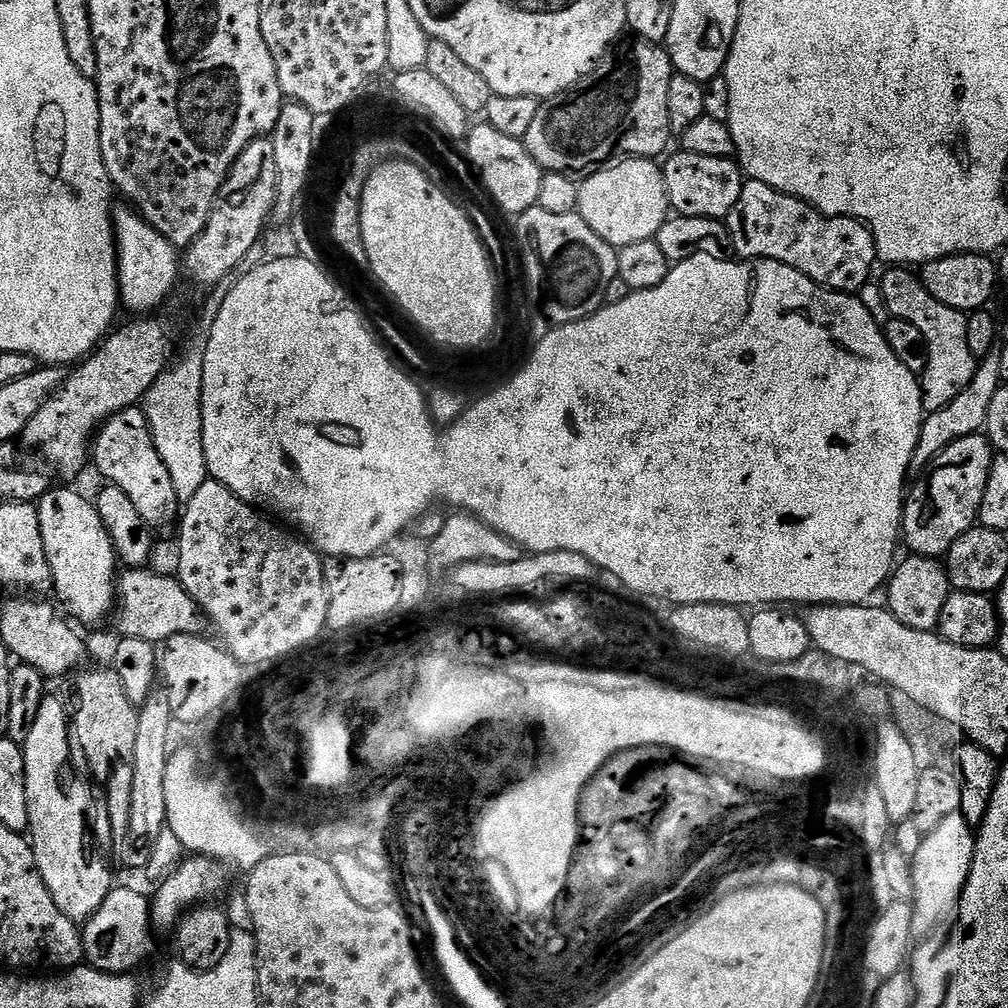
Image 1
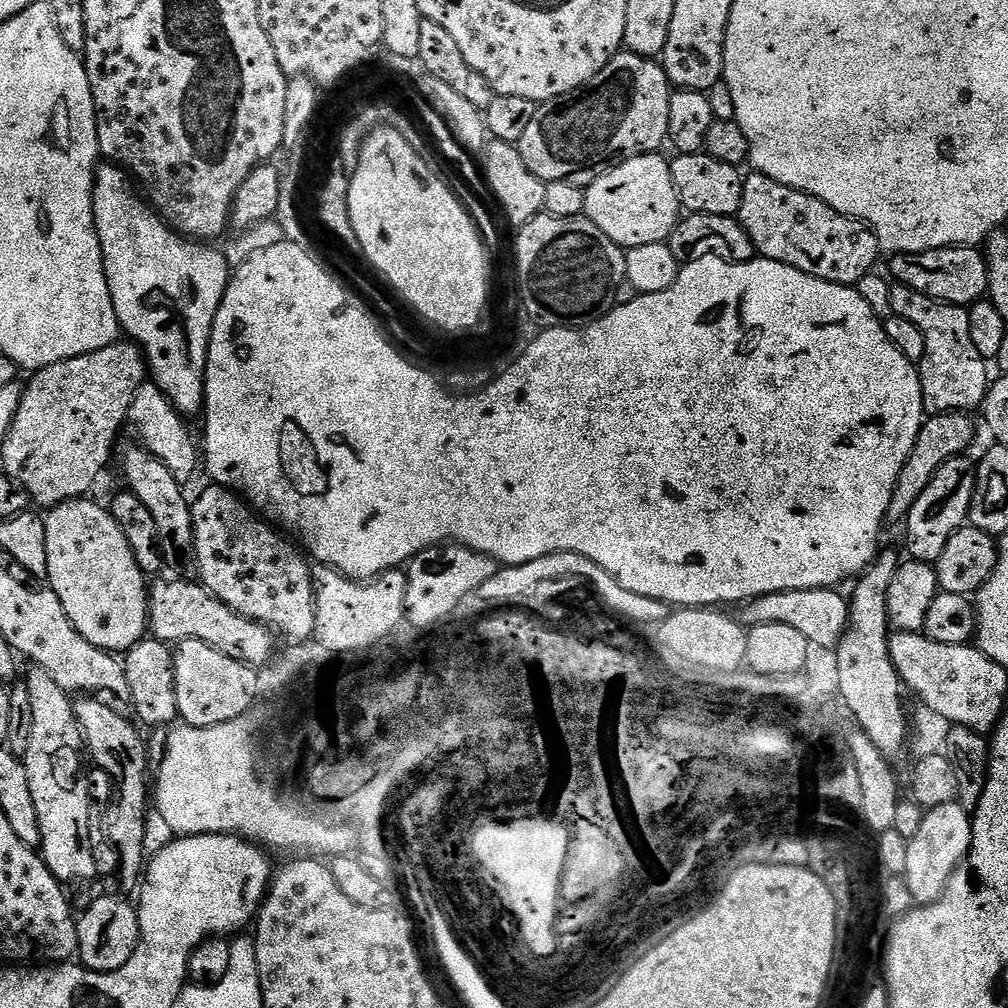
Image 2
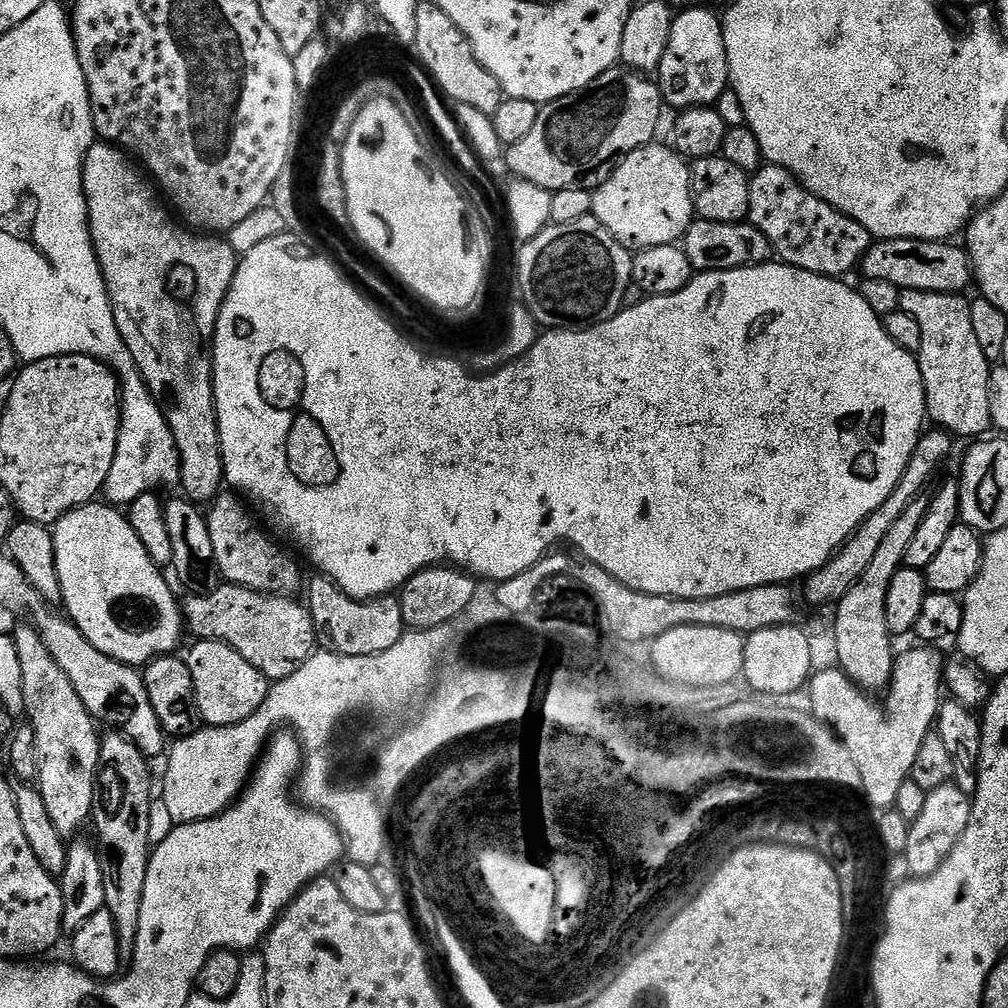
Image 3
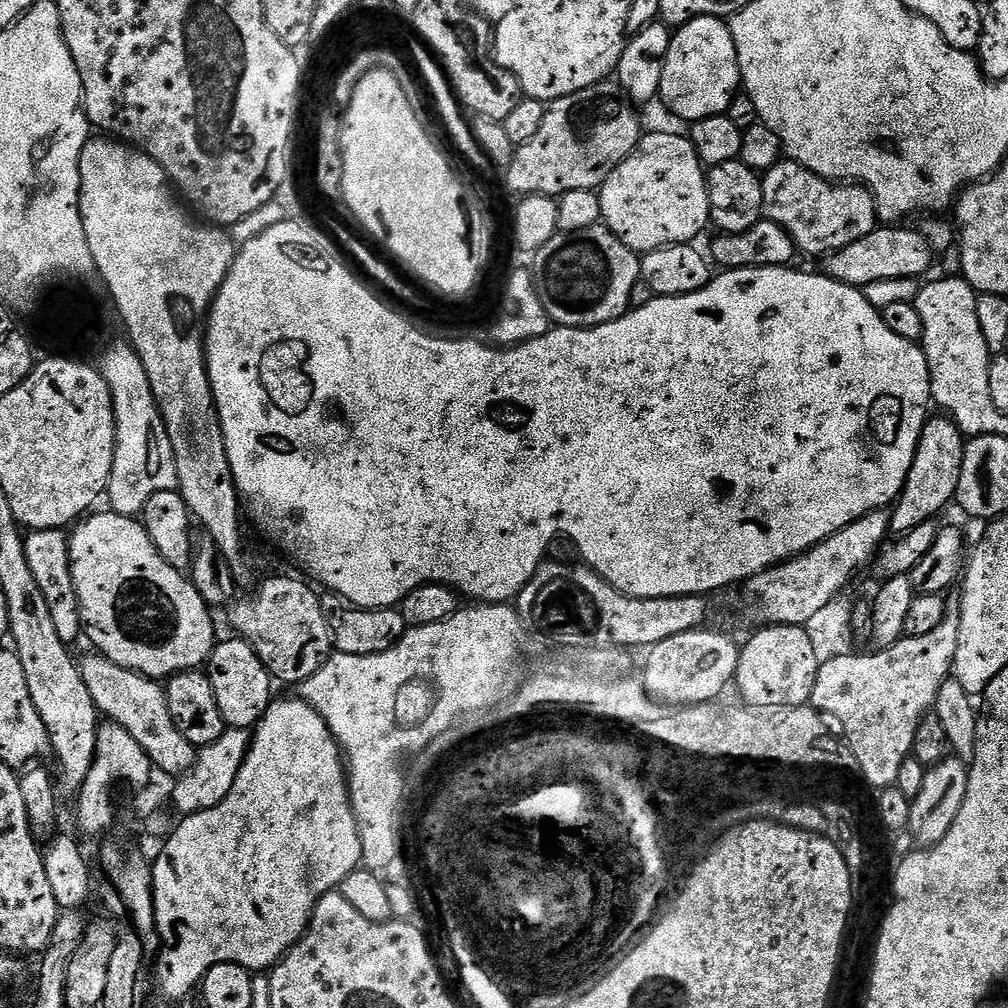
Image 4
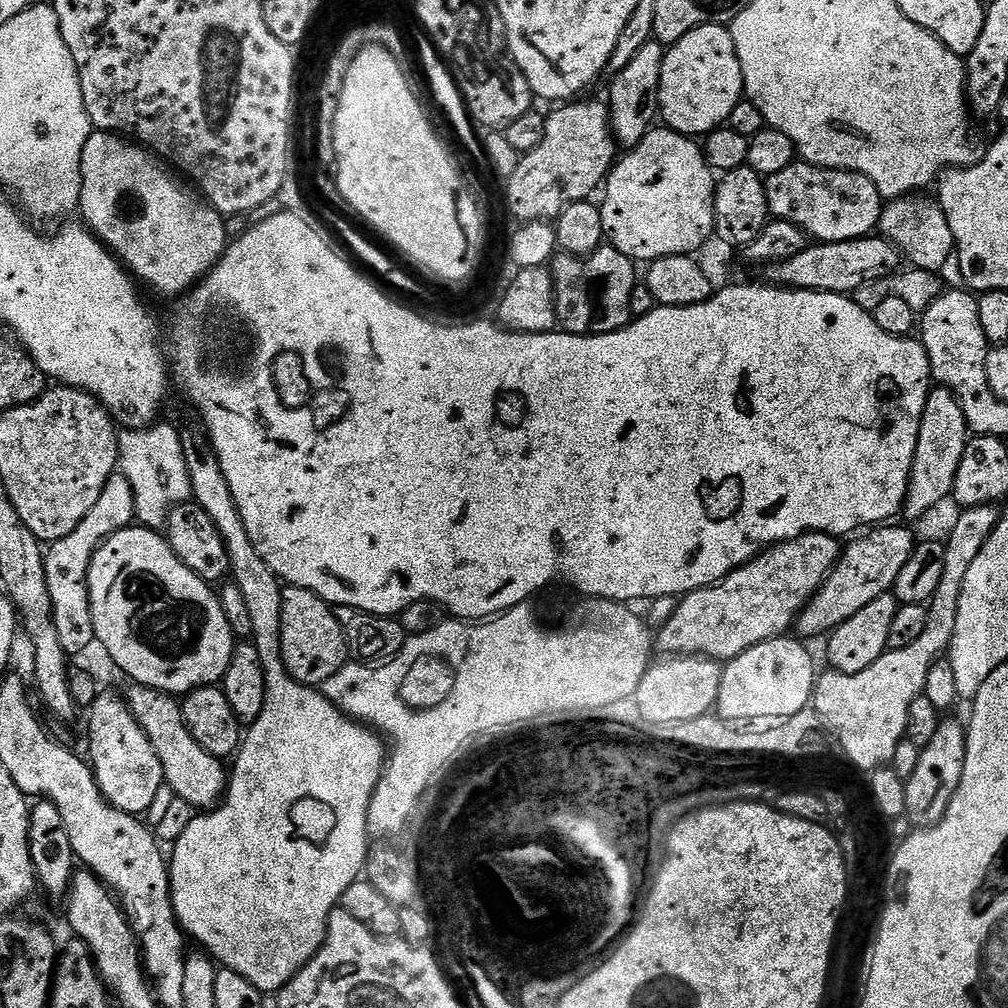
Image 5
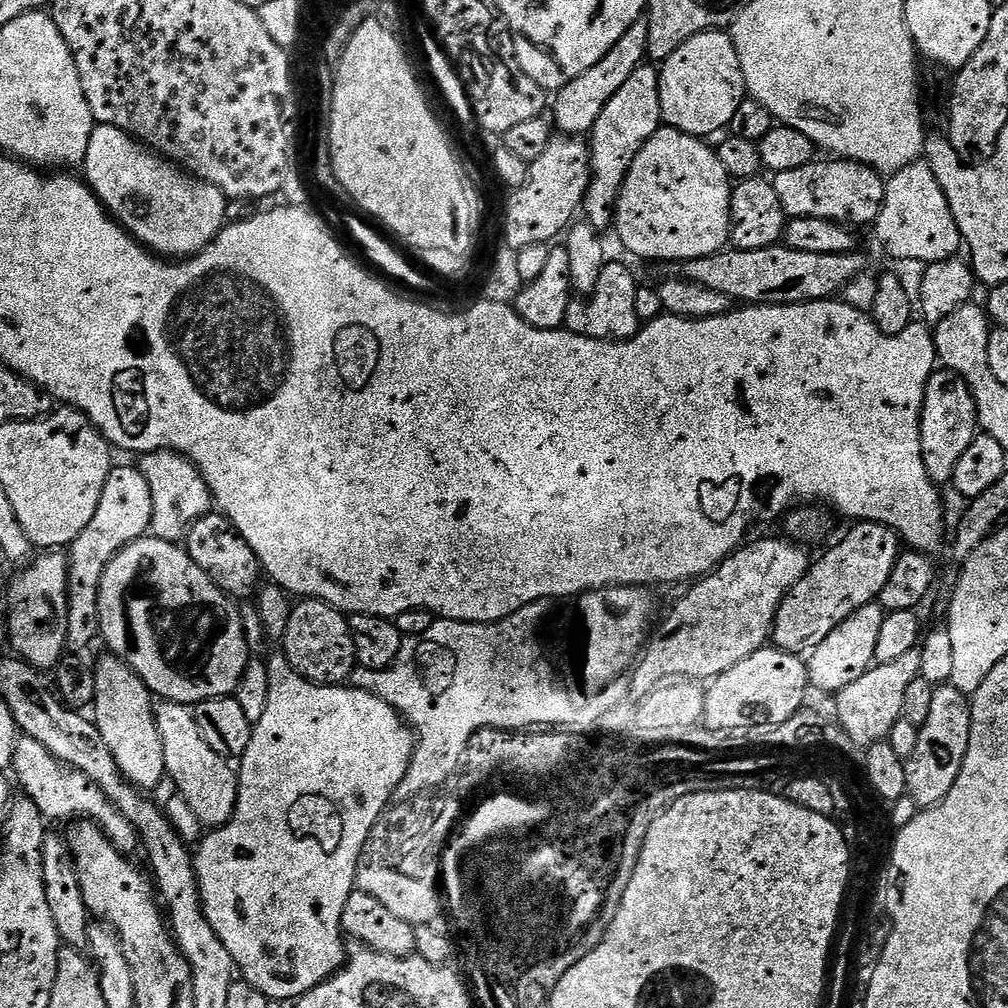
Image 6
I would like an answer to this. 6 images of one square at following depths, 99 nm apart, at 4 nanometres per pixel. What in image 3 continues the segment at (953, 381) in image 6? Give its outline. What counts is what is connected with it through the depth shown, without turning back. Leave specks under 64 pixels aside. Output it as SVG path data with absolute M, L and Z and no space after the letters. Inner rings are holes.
M921 498L910 502L910 506L906 506L902 518L898 518L898 522L894 522L893 528L886 533L886 539L878 545L878 551L874 553L873 560L867 564L862 578L858 578L858 582L854 582L854 586L850 586L850 590L846 590L846 594L834 608L836 621L831 621L830 627L834 643L837 646L837 665L840 671L845 672L852 679L857 688L869 694L875 694L879 688L880 691L887 689L888 685L892 683L894 637L886 622L886 594L890 590L890 582L894 582L894 574L898 574L898 570L905 567L906 550L910 550L910 542L913 540L914 534L918 534L918 526L922 526L924 515L928 513L928 505L929 501Z

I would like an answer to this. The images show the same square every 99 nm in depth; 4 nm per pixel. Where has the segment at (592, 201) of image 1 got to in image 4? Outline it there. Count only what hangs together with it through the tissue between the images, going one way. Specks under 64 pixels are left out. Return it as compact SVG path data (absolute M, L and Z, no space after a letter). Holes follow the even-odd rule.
M672 132L641 135L640 145L605 178L598 191L604 227L609 228L629 250L637 254L653 252L665 244L695 241L695 236L710 224L706 168L687 135L675 136Z

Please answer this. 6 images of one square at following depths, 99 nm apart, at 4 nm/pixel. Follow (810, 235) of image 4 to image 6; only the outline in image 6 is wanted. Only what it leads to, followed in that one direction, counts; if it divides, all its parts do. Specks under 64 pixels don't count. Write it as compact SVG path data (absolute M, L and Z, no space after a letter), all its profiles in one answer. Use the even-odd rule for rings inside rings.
M817 158L806 166L798 166L798 170L782 170L771 177L785 217L822 218L845 226L875 225L883 206L885 177L857 160L824 159L828 160Z

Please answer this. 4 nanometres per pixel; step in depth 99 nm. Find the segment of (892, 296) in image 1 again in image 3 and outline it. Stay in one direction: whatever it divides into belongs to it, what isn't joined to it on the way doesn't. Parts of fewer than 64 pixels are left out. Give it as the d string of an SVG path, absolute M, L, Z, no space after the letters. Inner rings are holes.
M903 289L899 311L910 314L922 326L922 346L918 353L926 416L937 429L951 432L953 437L980 438L992 428L990 418L990 374L993 365L982 354L974 326L970 322L970 303L960 294L919 292Z

